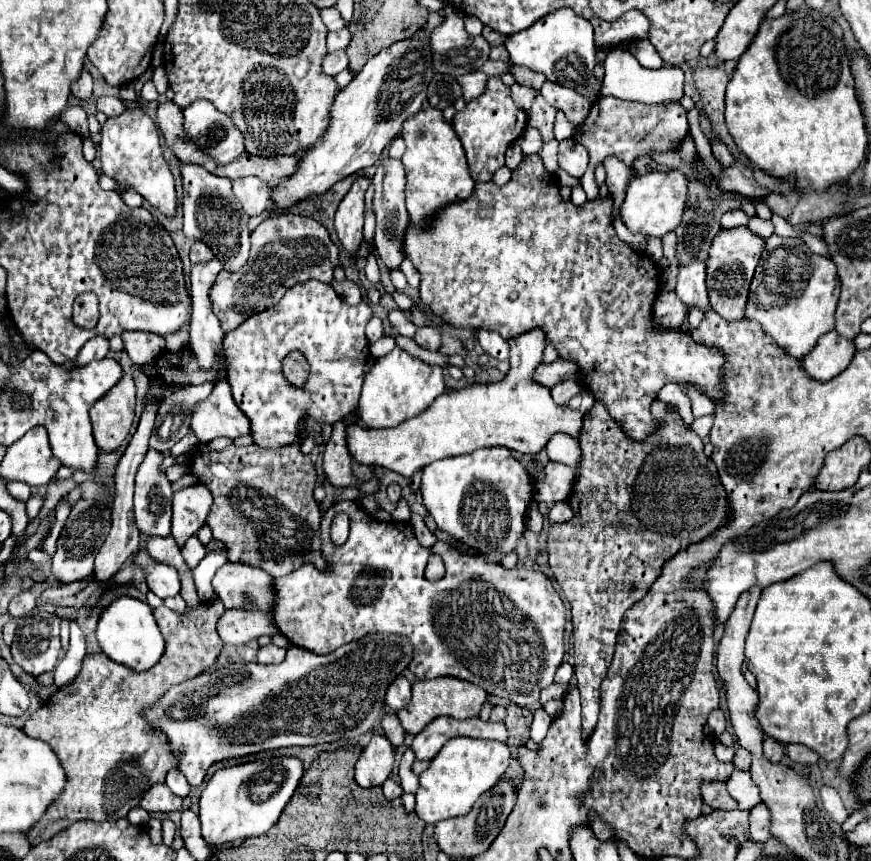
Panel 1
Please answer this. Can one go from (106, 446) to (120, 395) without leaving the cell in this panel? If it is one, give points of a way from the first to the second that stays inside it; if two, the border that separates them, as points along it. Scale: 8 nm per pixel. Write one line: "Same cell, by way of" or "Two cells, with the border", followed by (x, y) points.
Same cell, by way of (114, 444), (125, 421)

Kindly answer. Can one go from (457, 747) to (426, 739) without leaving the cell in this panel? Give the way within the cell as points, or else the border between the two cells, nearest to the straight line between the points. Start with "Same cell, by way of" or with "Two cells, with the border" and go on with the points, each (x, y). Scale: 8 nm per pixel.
Two cells, with the border (430, 761), (437, 756), (439, 750), (451, 738), (456, 738), (457, 736), (506, 742)

